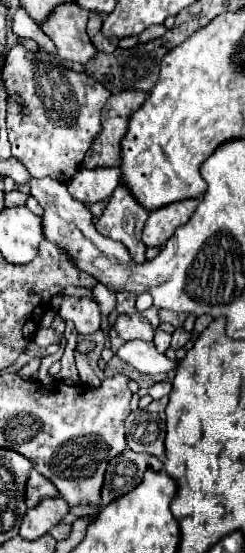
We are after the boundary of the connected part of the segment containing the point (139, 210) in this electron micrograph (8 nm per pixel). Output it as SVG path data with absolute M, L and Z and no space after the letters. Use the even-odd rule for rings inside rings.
M119 183L107 203L107 209L95 221L95 229L113 241L121 241L129 249L133 259L137 263L143 263L147 247L139 239L137 223L145 223L147 219L149 211L131 195L125 183Z

